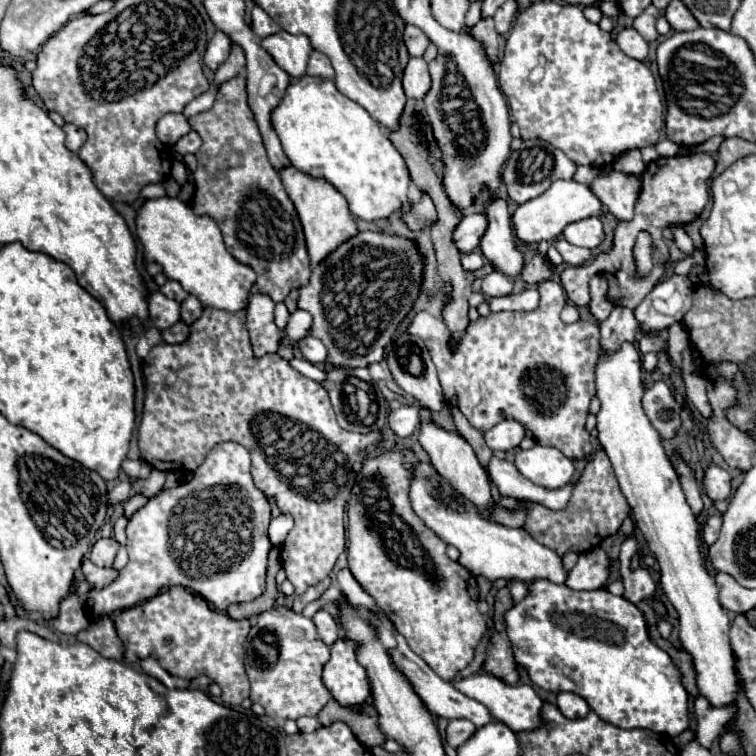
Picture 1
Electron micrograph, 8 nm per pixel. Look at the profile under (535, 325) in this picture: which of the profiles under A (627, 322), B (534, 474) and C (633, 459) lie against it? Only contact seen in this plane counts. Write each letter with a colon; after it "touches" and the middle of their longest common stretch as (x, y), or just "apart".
A: touches (599, 335)
B: touches (557, 449)
C: touches (594, 373)

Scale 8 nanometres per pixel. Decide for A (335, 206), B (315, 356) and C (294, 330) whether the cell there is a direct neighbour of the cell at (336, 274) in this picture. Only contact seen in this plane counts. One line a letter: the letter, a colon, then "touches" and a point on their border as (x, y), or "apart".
A: touches (337, 248)
B: touches (325, 346)
C: touches (311, 317)

